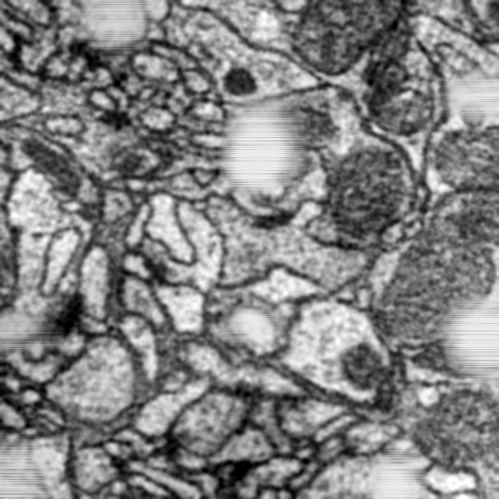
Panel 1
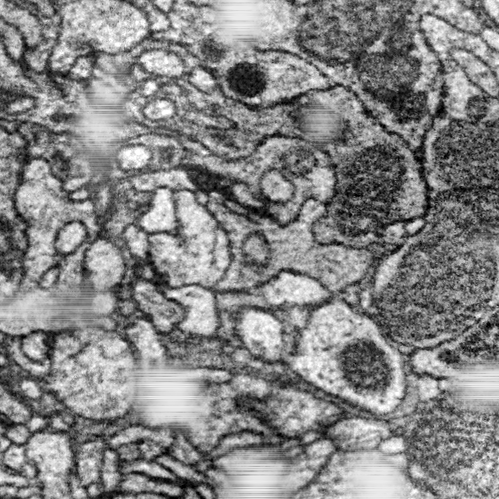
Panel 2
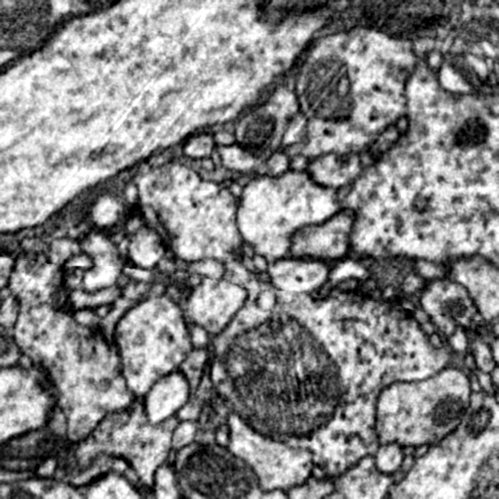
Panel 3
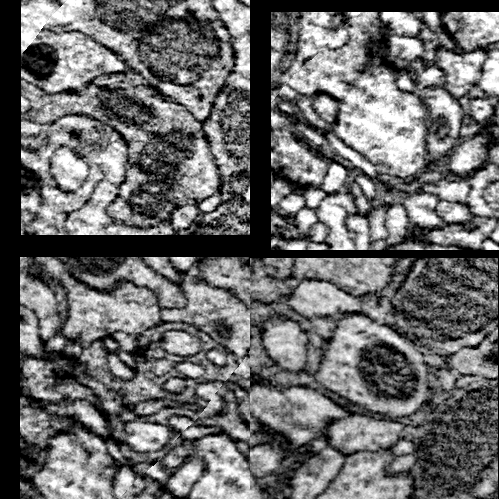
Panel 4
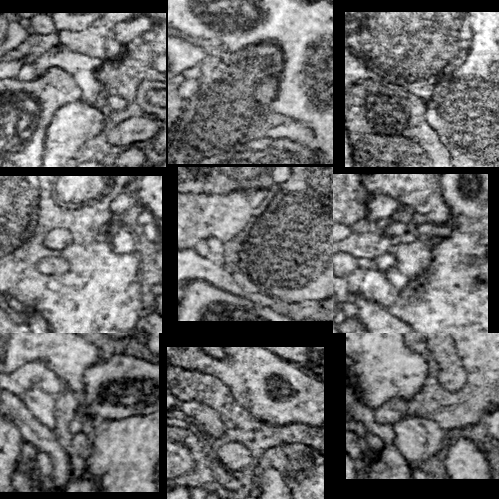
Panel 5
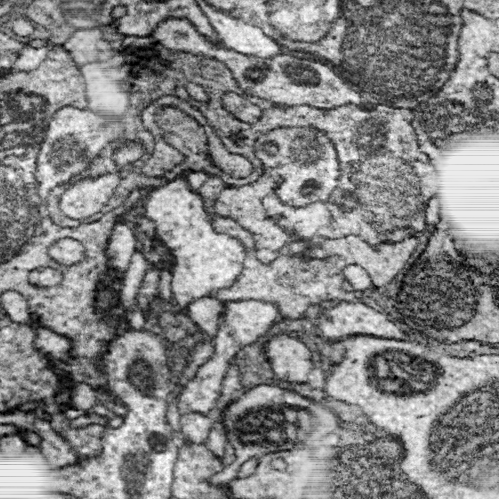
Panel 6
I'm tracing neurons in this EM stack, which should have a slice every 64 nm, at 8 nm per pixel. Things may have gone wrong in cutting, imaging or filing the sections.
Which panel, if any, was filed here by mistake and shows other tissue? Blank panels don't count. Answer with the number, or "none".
3

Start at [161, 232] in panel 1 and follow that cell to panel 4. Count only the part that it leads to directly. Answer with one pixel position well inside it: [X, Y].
[180, 484]

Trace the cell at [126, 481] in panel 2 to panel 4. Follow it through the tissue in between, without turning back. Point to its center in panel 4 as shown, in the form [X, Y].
[470, 241]

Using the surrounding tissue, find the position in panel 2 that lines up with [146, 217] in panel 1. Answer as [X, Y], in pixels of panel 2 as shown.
[148, 211]

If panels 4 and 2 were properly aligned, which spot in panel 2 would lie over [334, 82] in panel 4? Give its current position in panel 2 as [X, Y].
[43, 325]

